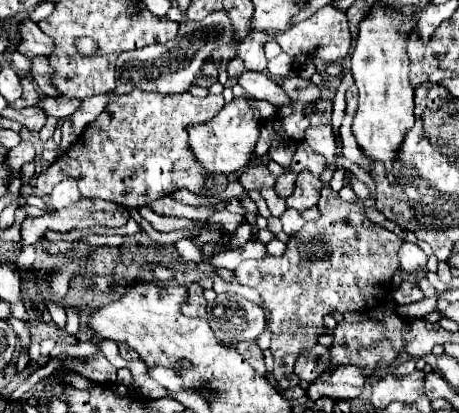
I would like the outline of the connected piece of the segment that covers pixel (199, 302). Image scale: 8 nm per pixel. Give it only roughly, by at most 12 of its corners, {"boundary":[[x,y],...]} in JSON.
{"boundary":[[187,283],[191,299],[183,313],[205,317],[207,301],[197,283]]}

